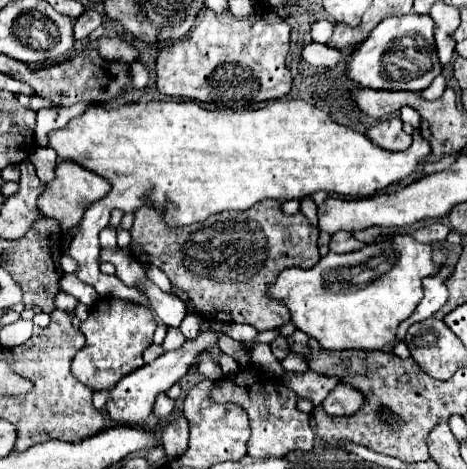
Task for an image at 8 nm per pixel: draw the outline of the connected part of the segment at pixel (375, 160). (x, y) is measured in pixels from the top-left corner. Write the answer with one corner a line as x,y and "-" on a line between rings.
274,99
260,109
240,111
232,107
203,109
194,101
140,101
118,109
92,105
64,129
50,133
48,141
58,157
72,159
112,183
112,191
86,209
80,231
68,247
68,255
78,263
78,271
74,275
95,287
100,297
130,299
148,307
148,301
140,289
126,287
116,275
104,275
98,269
98,233
108,225
112,209
136,211
140,207
156,207
164,213
168,225
184,227
200,223
222,211
246,211
262,199
302,199
322,189
340,197
368,197
412,175
420,161
432,153
430,143
420,133
414,131
412,137
414,141
406,151
382,149
366,135
332,121
322,109
302,99

